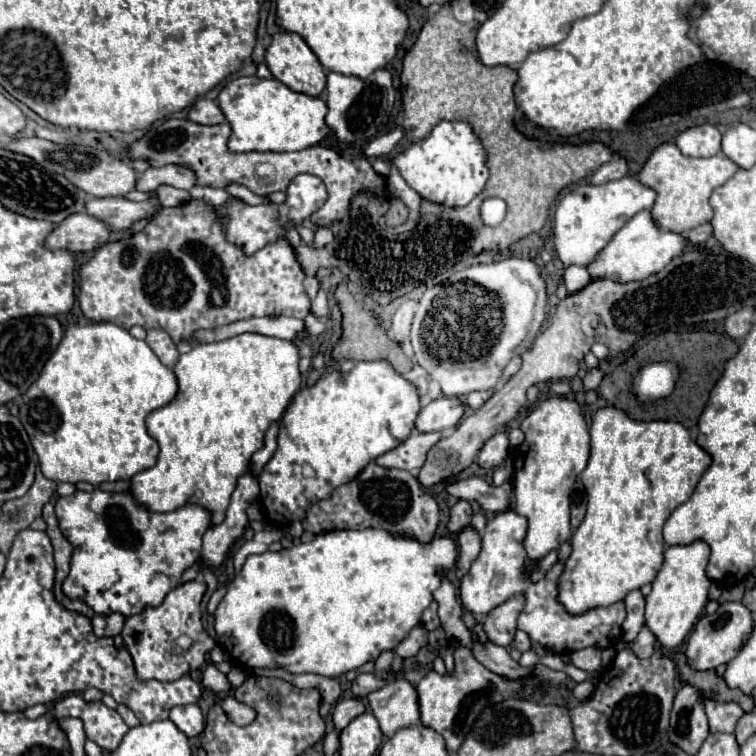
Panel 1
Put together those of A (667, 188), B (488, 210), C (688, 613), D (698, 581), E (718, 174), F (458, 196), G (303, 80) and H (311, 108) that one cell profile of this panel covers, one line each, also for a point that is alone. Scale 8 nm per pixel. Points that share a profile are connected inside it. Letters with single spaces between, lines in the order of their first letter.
A E
B
C D
F
G
H

